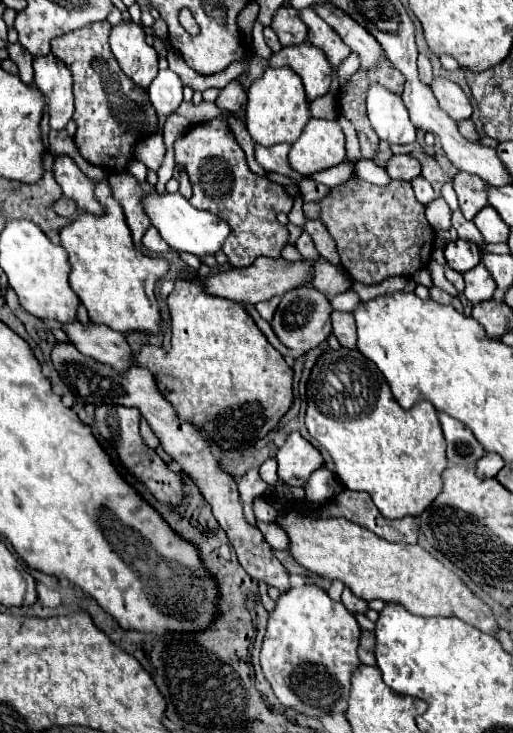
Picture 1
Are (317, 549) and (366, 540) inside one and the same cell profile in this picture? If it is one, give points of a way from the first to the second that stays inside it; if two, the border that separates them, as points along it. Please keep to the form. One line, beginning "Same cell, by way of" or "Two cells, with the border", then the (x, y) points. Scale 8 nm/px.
Same cell, by way of (341, 548)

